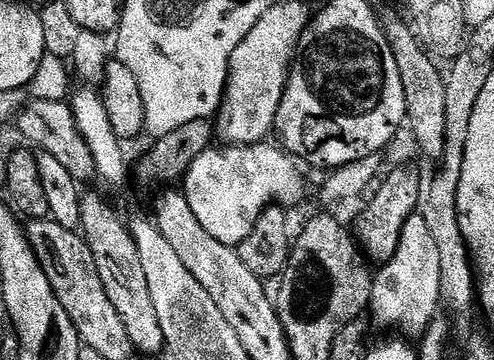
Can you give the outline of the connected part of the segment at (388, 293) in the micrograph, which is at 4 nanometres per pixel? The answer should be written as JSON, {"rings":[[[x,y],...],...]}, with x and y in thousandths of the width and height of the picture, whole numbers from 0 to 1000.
{"rings":[[[856,592],[832,594],[822,611],[822,633],[814,633],[814,667],[806,667],[806,700],[781,736],[759,753],[753,778],[753,836],[749,842],[751,892],[769,906],[796,906],[818,928],[856,931],[885,881],[883,858],[893,858],[891,792],[895,789],[895,742],[887,722],[887,686],[870,656],[870,633],[862,622]]]}

